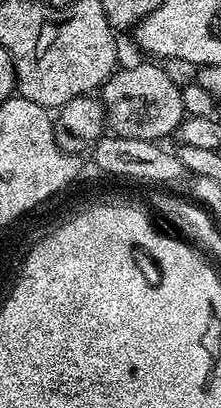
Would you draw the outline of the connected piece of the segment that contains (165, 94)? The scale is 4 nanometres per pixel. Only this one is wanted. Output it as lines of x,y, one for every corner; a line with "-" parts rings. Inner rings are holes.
145,60
138,66
118,69
99,91
99,99
105,107
105,121
108,129
116,137
131,140
157,142
176,135
179,124
187,117
183,108
181,86
167,71
164,65
153,60

